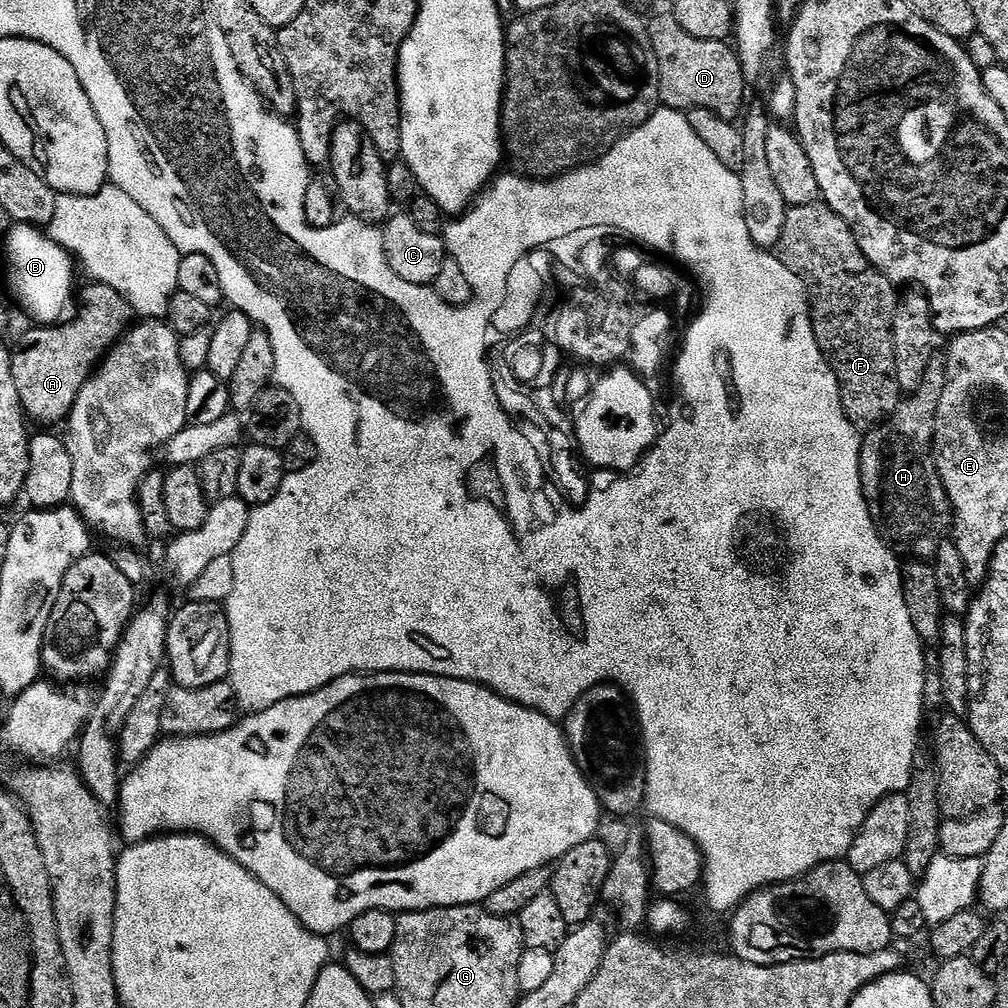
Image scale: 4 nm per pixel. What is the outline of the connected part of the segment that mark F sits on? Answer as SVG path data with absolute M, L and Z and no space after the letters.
M823 202L798 206L797 208L789 208L786 214L786 226L782 226L782 238L778 245L778 255L780 261L804 283L804 290L808 293L812 329L816 335L817 342L820 343L821 348L824 349L832 367L836 369L836 377L840 383L840 397L842 398L842 406L844 407L846 418L860 430L876 427L876 425L881 424L882 421L892 415L892 412L898 407L902 399L898 374L894 370L894 342L892 341L892 312L895 310L898 301L897 289L894 287L892 281L887 280L887 278L885 278L877 268L873 268L869 260L864 257L856 241L856 235L852 233L850 226L846 226L846 222L842 218L838 218L838 214L834 214L834 210L830 210L828 205Z

